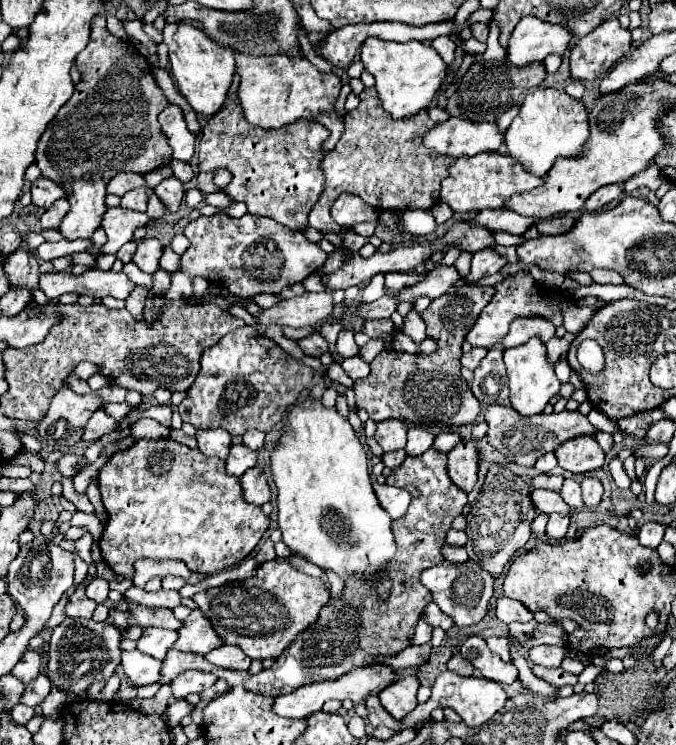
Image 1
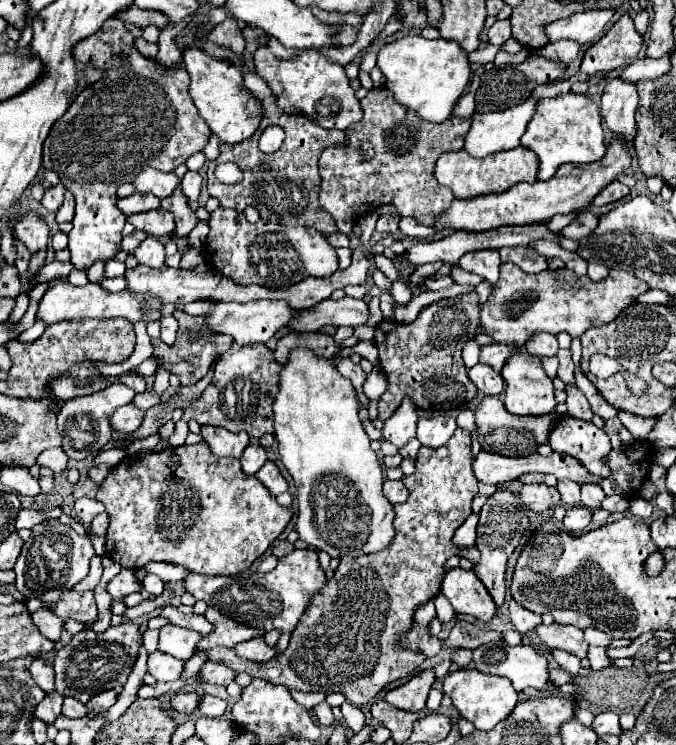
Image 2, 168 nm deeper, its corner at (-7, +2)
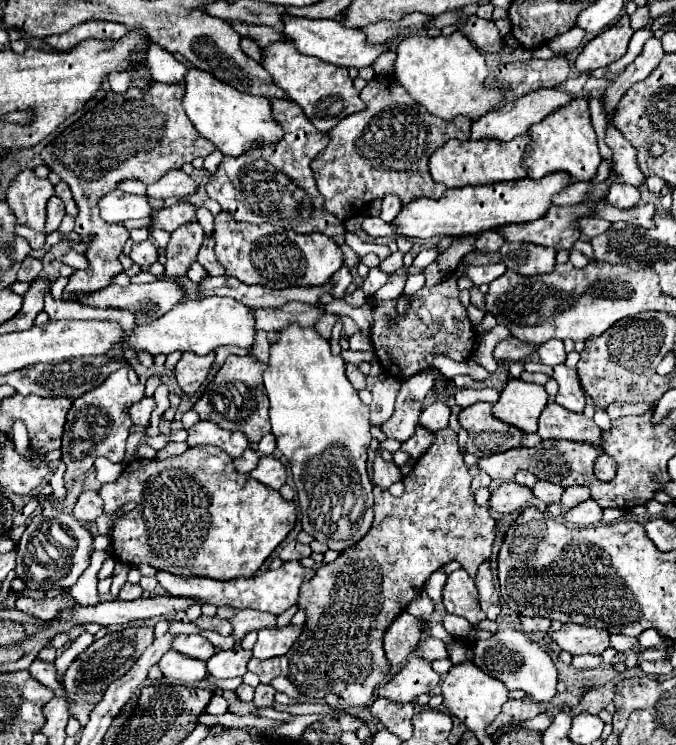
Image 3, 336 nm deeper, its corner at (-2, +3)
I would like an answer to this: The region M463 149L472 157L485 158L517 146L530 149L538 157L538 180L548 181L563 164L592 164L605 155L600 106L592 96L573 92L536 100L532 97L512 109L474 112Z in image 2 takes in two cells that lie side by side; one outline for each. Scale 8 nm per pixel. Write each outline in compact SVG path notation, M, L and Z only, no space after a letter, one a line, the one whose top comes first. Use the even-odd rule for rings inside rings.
M573 92L536 100L533 118L527 124L520 146L538 157L538 180L548 181L563 164L592 164L605 155L600 106L592 96Z
M530 97L530 99L527 99L527 101L522 102L512 109L474 112L470 117L471 124L469 132L466 133L464 138L464 151L467 151L472 157L485 158L489 155L493 155L493 153L510 151L520 146L520 140L525 133L527 124L533 118L535 105L536 99Z

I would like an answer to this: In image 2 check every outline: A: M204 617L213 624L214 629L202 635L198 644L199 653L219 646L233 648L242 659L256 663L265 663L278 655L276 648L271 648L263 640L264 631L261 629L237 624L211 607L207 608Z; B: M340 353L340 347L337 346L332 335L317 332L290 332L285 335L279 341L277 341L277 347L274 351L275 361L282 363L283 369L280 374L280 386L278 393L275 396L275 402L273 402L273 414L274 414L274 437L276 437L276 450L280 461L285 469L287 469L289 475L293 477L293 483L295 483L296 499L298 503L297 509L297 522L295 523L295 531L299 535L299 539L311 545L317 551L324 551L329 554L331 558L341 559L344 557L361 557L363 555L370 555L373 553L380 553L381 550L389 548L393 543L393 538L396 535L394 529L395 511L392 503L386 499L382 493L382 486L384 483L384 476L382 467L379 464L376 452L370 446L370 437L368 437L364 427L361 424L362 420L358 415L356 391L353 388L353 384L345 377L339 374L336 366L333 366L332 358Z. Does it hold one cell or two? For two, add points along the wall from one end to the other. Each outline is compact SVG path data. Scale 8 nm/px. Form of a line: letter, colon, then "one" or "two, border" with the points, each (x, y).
A: two, border (262, 636), (249, 638), (232, 647)
B: two, border (331, 359), (321, 357), (309, 348), (300, 347), (289, 353), (284, 366)

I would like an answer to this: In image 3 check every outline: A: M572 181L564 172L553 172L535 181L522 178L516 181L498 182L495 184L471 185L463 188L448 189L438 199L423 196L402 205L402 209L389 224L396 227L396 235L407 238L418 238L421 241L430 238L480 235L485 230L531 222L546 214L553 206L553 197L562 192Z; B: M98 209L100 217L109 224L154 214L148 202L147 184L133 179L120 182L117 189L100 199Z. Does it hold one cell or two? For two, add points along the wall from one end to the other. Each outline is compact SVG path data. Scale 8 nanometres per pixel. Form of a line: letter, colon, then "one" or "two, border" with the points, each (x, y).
A: one
B: two, border (117, 189), (127, 193), (146, 196)

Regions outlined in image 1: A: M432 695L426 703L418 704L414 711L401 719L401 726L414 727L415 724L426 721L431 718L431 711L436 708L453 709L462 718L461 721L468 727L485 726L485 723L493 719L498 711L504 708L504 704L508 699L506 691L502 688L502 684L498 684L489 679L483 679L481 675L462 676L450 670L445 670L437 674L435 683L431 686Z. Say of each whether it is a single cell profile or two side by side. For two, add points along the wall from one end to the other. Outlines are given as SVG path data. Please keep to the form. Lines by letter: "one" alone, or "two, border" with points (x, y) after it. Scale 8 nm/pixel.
A: one

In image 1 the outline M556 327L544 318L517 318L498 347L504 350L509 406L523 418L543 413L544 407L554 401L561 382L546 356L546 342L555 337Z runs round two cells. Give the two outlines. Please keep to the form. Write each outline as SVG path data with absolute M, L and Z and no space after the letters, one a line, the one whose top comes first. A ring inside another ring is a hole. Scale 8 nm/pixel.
M517 318L510 325L509 331L498 347L511 350L513 347L524 345L531 338L538 338L545 343L555 337L556 327L544 318Z
M531 338L524 345L504 350L504 365L506 367L507 388L509 390L509 406L523 418L543 413L544 407L554 401L556 392L560 390L561 382L554 373L546 356L546 346L538 338Z

